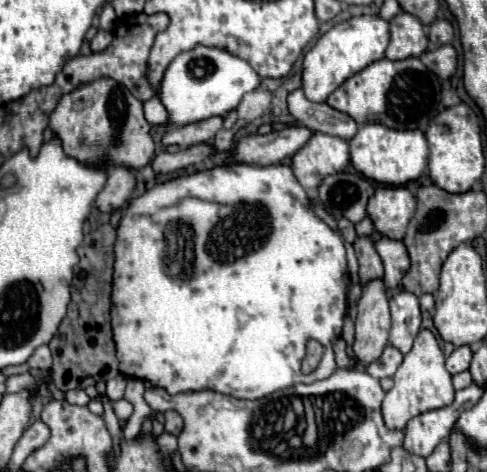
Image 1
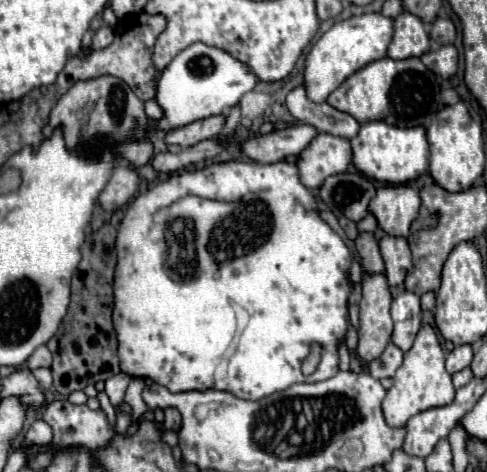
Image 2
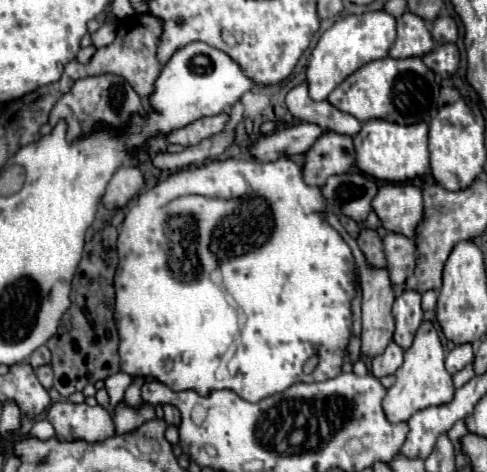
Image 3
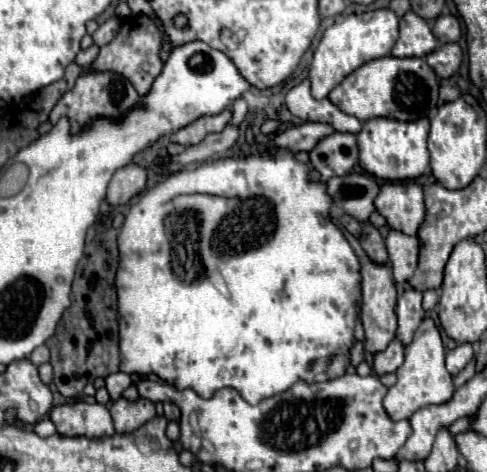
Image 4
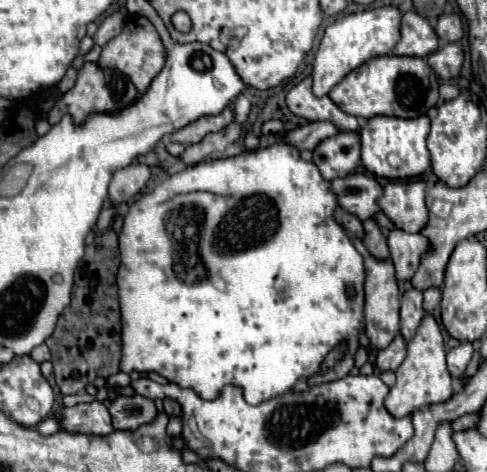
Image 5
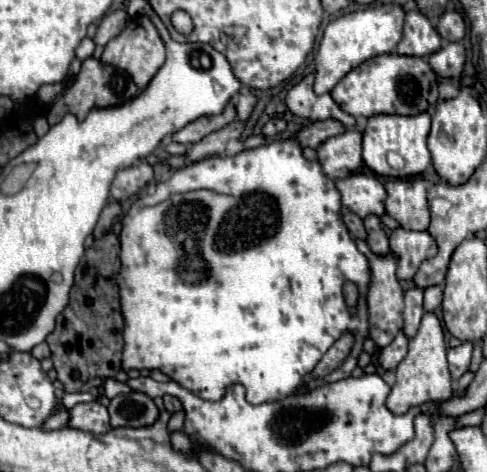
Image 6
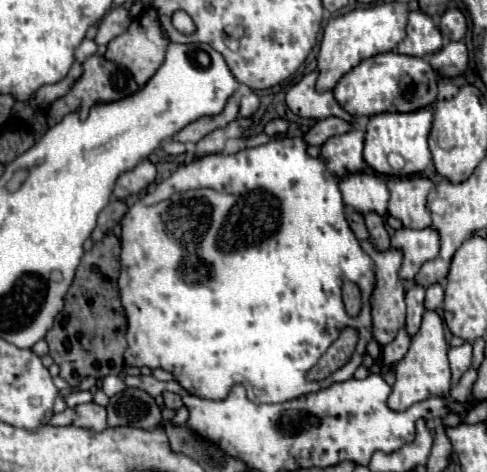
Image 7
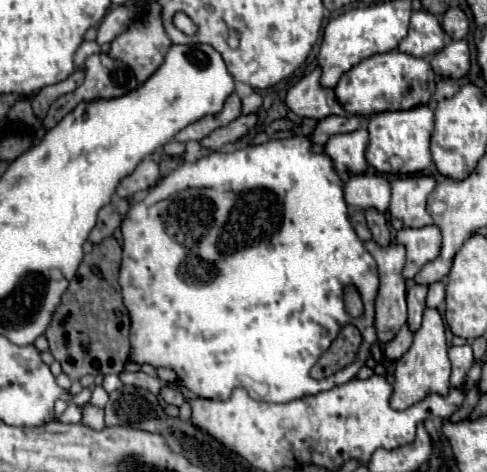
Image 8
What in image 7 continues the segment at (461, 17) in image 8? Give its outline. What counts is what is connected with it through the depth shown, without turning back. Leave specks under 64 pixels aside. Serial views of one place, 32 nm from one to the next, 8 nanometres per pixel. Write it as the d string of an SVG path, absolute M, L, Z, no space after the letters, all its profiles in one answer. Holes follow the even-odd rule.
M446 10L438 28L446 40L462 40L466 34L466 18L460 10Z

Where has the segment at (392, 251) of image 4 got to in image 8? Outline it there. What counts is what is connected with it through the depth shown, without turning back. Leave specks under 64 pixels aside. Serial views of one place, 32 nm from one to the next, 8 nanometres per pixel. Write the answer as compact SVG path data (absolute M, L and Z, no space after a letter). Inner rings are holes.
M436 226L424 228L402 228L394 236L394 244L406 248L406 264L402 270L404 278L414 278L416 272L440 254L440 230Z

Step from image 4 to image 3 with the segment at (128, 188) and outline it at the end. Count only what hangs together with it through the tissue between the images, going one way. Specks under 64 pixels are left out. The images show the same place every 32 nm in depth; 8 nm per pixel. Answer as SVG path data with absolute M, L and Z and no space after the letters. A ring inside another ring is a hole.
M124 164L120 166L112 180L108 182L106 186L106 192L102 196L102 204L108 208L108 210L116 210L118 206L126 206L128 200L140 192L144 184L144 178L142 178L142 172L132 166L132 164Z

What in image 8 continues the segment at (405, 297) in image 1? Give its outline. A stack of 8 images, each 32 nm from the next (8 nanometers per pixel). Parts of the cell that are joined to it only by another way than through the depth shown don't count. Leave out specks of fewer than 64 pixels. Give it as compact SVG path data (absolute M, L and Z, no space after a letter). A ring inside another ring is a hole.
M412 286L406 294L406 302L408 302L408 328L410 332L416 332L420 328L422 322L422 314L426 308L426 286Z

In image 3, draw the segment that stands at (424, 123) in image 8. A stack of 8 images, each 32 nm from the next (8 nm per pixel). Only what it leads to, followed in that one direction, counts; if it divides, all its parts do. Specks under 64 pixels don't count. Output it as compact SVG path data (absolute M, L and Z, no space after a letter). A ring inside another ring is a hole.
M368 120L354 136L356 166L382 182L406 182L422 176L428 170L428 126L412 124L398 126L386 120Z

